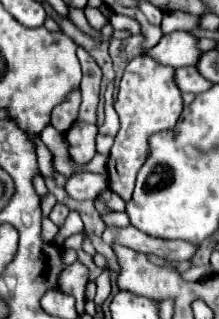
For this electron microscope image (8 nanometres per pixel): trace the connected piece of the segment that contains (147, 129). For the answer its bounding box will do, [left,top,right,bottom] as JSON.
[108,55,182,201]

